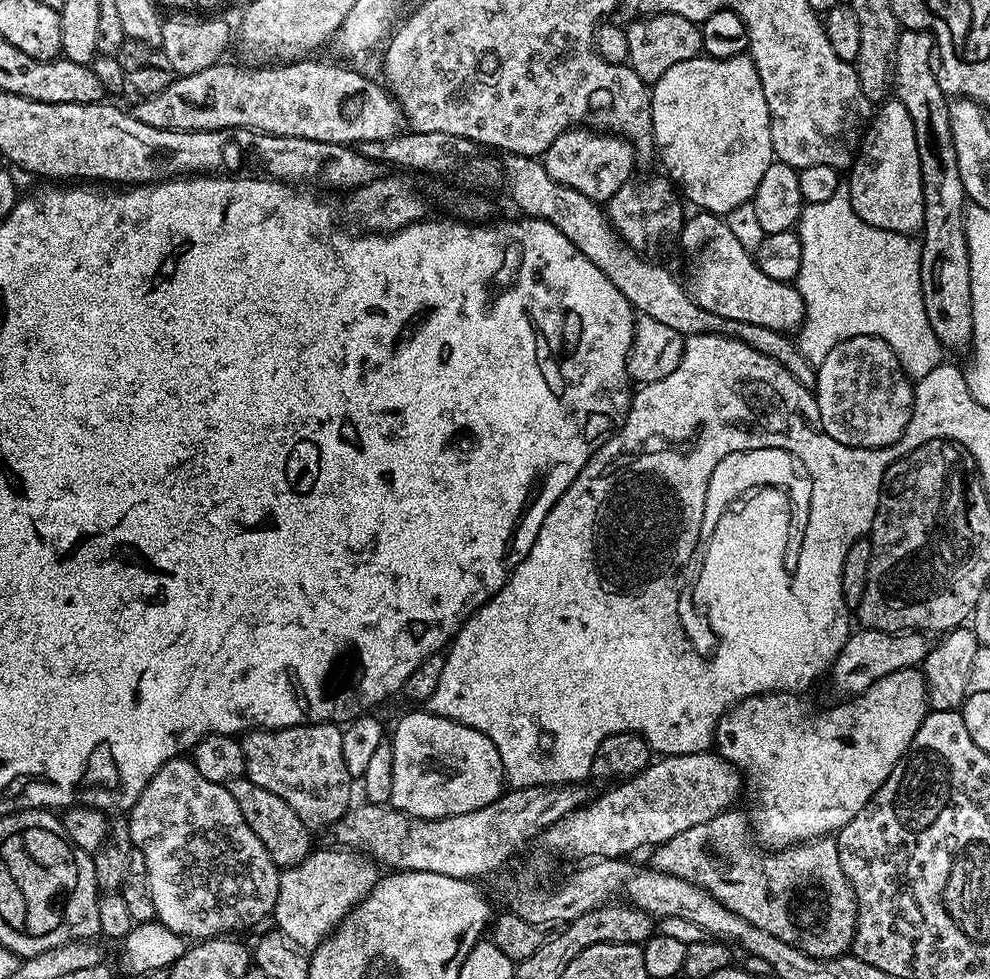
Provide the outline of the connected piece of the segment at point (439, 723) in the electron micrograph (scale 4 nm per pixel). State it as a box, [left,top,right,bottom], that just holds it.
[390,710,506,820]

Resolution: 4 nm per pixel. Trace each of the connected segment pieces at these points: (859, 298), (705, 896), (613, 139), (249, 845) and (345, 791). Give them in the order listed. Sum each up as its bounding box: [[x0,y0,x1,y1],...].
[[794,180,942,379],[592,866,757,951],[542,126,638,202],[127,758,281,938],[243,722,354,830]]

